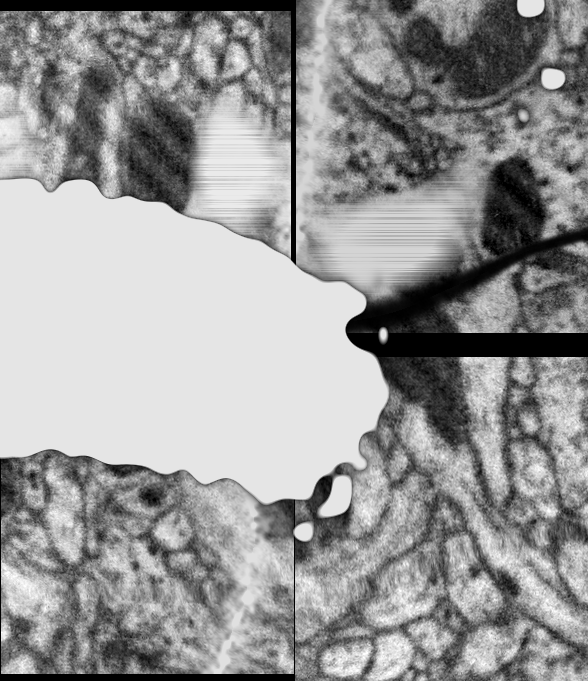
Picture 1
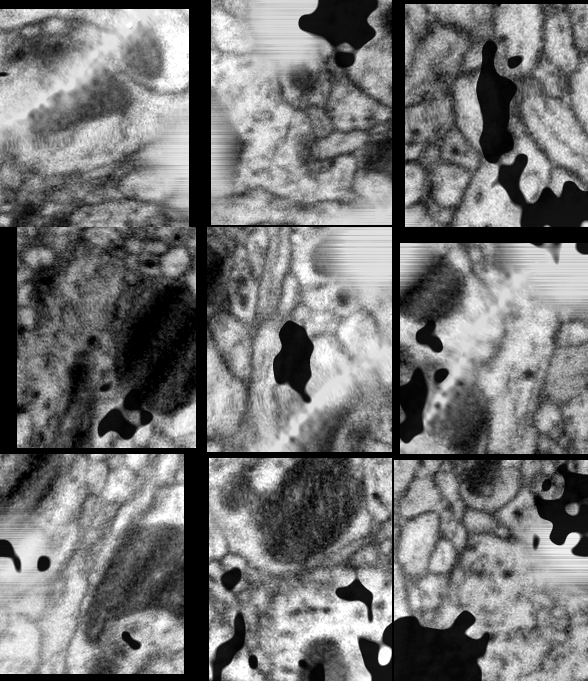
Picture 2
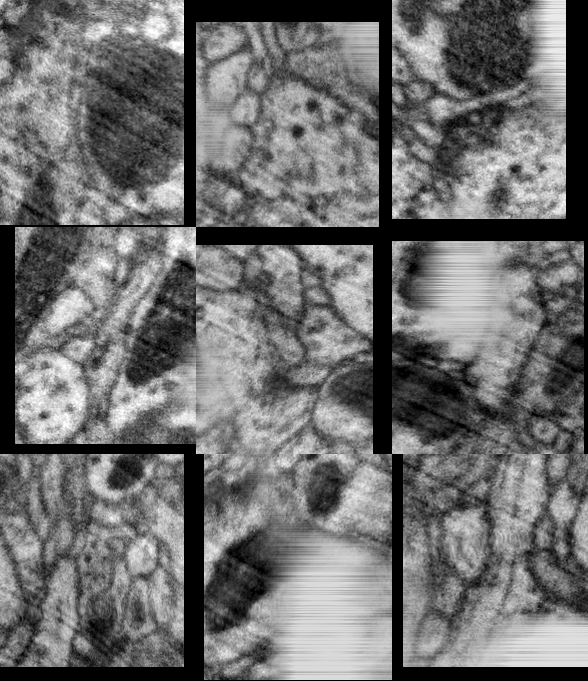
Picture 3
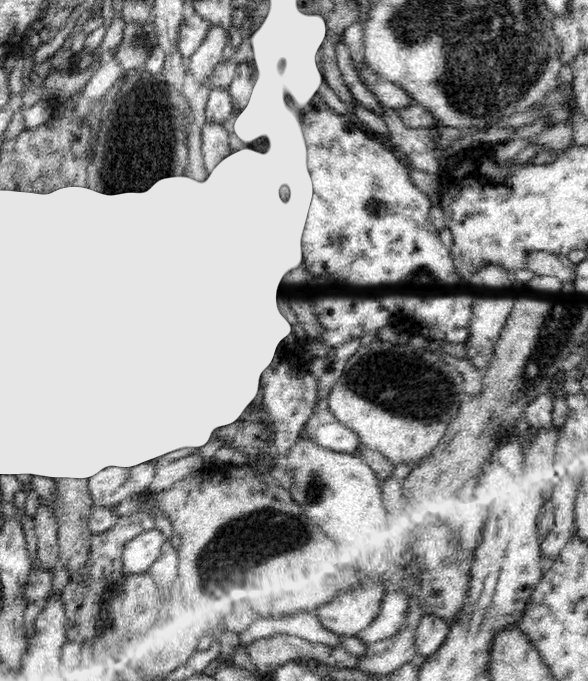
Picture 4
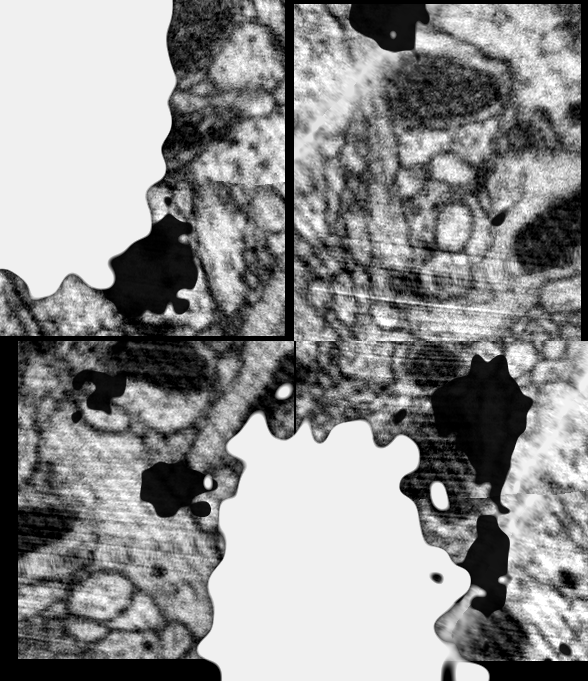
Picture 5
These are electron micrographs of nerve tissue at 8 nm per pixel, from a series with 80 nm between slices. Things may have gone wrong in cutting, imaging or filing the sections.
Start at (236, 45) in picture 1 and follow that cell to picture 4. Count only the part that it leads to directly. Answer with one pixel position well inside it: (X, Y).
(191, 33)

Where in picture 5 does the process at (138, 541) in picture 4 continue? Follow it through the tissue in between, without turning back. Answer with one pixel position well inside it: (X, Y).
(455, 224)

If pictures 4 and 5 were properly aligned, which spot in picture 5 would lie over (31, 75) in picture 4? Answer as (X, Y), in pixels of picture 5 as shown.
(321, 399)

